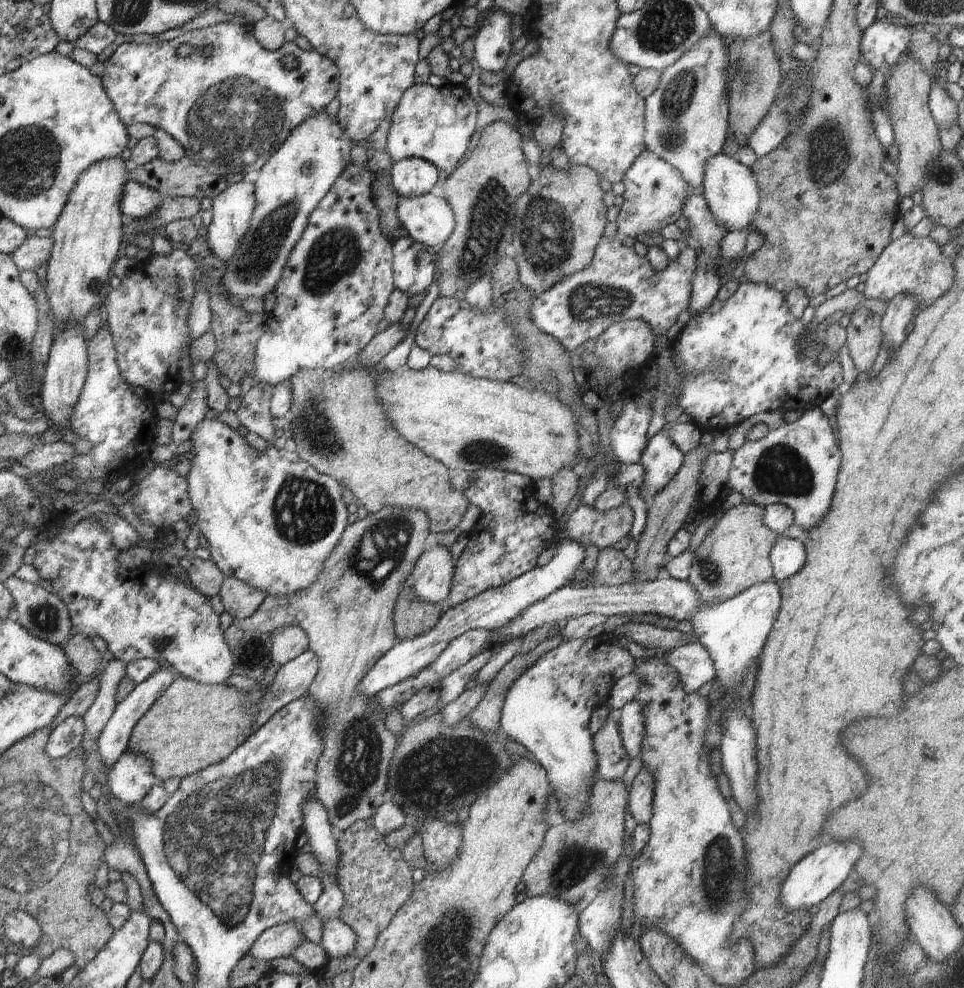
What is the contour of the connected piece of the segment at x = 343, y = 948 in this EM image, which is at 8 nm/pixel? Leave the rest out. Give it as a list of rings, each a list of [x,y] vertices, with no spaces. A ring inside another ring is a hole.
[[[340,918],[325,923],[321,933],[320,946],[330,959],[344,958],[355,951],[357,936]]]

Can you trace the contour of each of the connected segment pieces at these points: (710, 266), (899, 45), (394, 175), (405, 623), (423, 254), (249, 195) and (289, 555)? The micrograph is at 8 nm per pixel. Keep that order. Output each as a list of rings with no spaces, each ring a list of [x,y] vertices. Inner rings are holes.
[[[702,193],[690,194],[682,207],[682,214],[688,220],[690,236],[694,238],[696,246],[694,247],[697,254],[696,268],[694,271],[693,289],[689,302],[692,314],[700,312],[703,308],[708,308],[710,303],[716,298],[717,292],[721,287],[720,277],[716,273],[719,259],[721,258],[721,242],[728,231],[715,219],[713,212],[707,207]]]
[[[875,21],[861,34],[859,47],[864,64],[881,72],[891,69],[906,52],[912,33],[911,27]]]
[[[405,158],[390,168],[392,186],[400,196],[418,197],[430,193],[438,178],[438,169],[421,158]]]
[[[405,586],[400,591],[393,612],[398,640],[413,639],[430,632],[439,621],[444,608],[421,601],[412,587]]]
[[[410,235],[396,239],[392,246],[395,288],[410,297],[428,290],[436,274],[436,248],[422,244]]]
[[[243,180],[229,185],[226,190],[223,190],[216,198],[213,198],[213,219],[208,227],[207,238],[204,240],[205,252],[220,258],[224,265],[230,263],[246,231],[249,229],[254,207],[255,184]]]
[[[204,418],[200,424],[192,431],[189,438],[189,454],[191,468],[186,476],[188,494],[193,506],[192,514],[196,513],[197,522],[200,528],[202,542],[210,550],[214,564],[222,571],[225,577],[234,577],[267,595],[283,597],[294,593],[305,591],[309,586],[318,580],[325,560],[331,555],[334,548],[342,538],[344,530],[351,523],[352,516],[346,509],[346,503],[342,500],[342,486],[334,477],[319,473],[313,466],[303,461],[297,454],[269,446],[265,451],[255,451],[247,440],[238,431],[232,430],[220,419],[210,420]]]

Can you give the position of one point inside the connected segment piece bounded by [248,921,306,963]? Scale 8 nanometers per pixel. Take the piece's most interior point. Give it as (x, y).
(280, 940)

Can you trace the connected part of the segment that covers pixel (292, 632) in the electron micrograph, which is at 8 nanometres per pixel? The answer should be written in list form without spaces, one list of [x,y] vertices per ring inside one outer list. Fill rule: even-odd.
[[[288,625],[269,633],[272,660],[282,666],[310,648],[308,635],[302,627]]]

